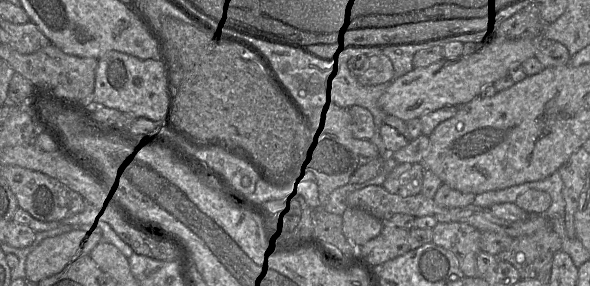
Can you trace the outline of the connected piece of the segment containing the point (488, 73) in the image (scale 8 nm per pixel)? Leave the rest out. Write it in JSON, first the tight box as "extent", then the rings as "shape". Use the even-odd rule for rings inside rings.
{"extent":[378,38,539,122],"shape":[[[539,38],[487,40],[480,49],[455,60],[441,59],[429,66],[413,68],[390,82],[378,100],[379,108],[404,122],[446,106],[460,107],[481,95],[484,87],[506,77],[510,70],[534,57]]]}

